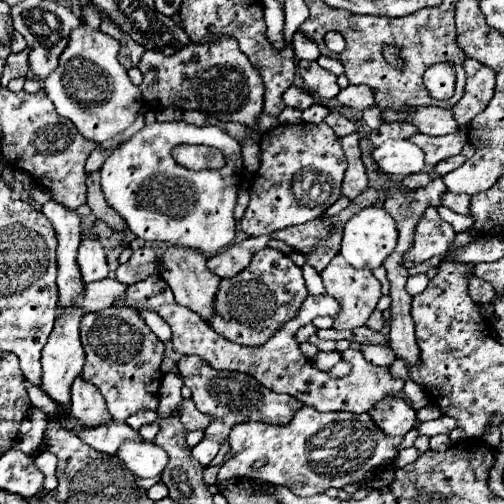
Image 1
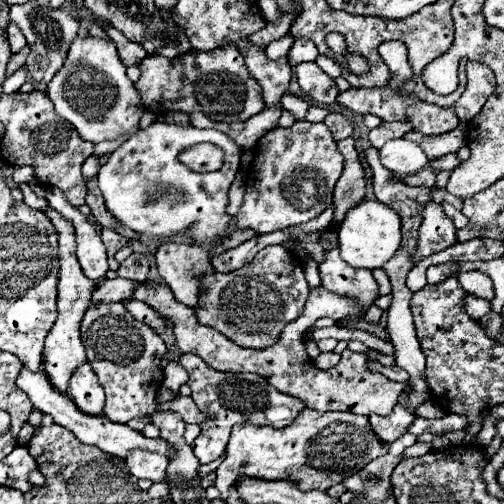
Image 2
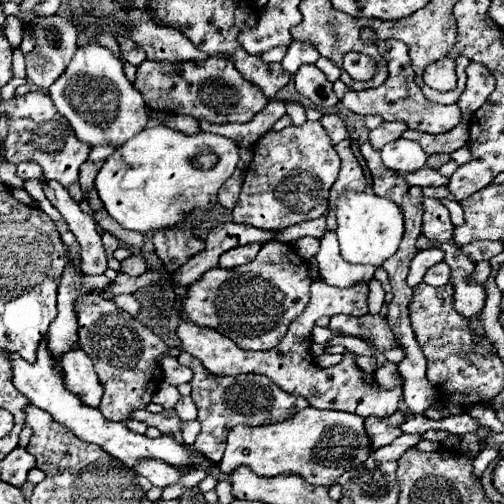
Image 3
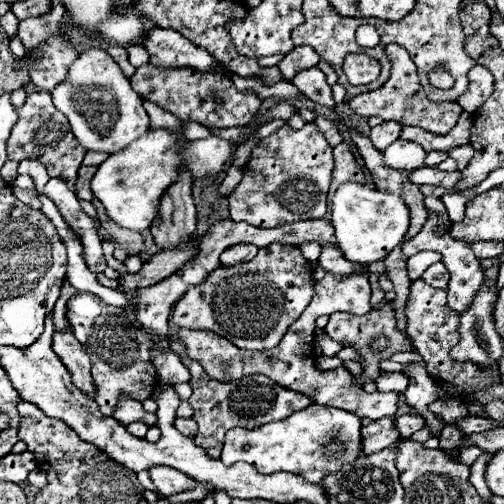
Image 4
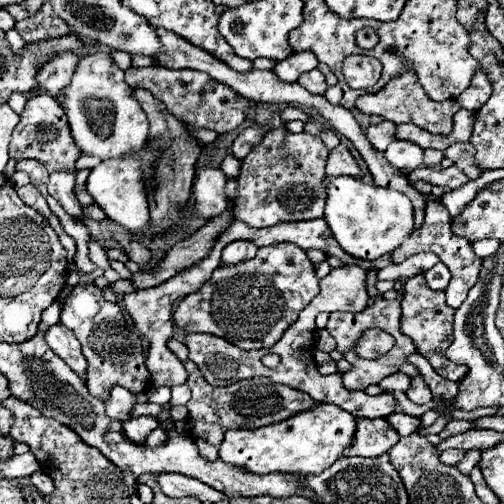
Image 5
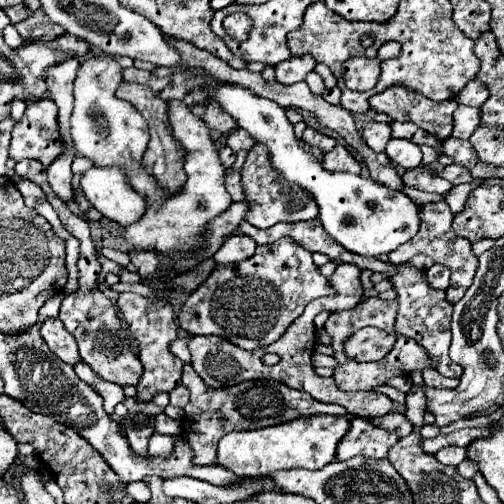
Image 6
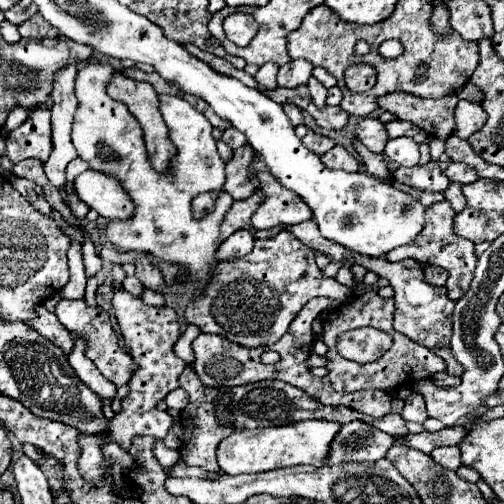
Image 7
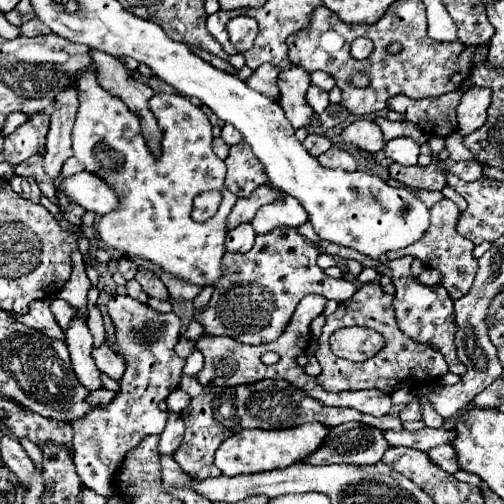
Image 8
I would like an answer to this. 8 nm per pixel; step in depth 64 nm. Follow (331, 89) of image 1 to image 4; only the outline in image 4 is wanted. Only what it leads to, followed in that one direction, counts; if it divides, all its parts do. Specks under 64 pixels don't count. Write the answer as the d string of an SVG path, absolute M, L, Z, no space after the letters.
M308 68L302 70L294 80L292 80L300 92L310 98L312 102L318 102L322 106L334 108L334 100L332 100L332 92L330 86L326 84L326 76L320 72L320 68Z

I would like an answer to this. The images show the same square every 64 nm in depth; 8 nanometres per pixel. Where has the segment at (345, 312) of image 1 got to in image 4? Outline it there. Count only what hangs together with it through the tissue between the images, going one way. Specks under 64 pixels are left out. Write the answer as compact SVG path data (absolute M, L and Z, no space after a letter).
M324 246L322 254L318 258L318 264L324 270L328 270L332 274L338 274L338 276L346 276L346 274L352 274L352 272L364 272L364 270L368 270L366 266L356 266L356 264L344 260L342 252L336 246Z

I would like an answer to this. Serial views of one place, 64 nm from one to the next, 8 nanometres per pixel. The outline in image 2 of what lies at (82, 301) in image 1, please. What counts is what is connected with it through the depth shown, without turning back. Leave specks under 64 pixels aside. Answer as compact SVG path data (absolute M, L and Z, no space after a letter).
M114 278L114 280L102 280L98 284L98 288L92 294L92 300L96 302L120 302L124 298L132 296L132 290L138 286L140 282L136 280L126 280L126 278Z

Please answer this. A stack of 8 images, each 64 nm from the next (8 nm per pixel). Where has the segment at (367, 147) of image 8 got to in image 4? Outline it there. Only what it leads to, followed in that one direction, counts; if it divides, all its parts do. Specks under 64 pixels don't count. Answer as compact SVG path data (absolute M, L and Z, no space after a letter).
M382 122L370 130L370 140L378 150L386 150L400 134L402 126L398 122Z

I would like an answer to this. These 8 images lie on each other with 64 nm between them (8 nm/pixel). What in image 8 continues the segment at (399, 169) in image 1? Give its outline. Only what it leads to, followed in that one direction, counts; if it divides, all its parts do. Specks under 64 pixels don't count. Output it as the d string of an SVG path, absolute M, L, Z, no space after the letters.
M396 138L386 142L384 154L402 166L414 166L418 160L418 144L412 138Z

